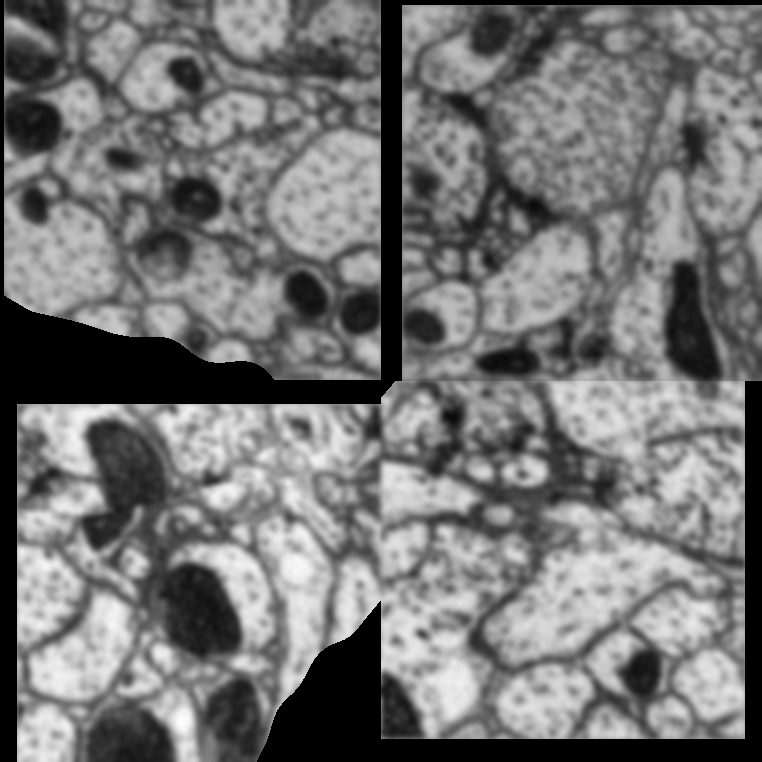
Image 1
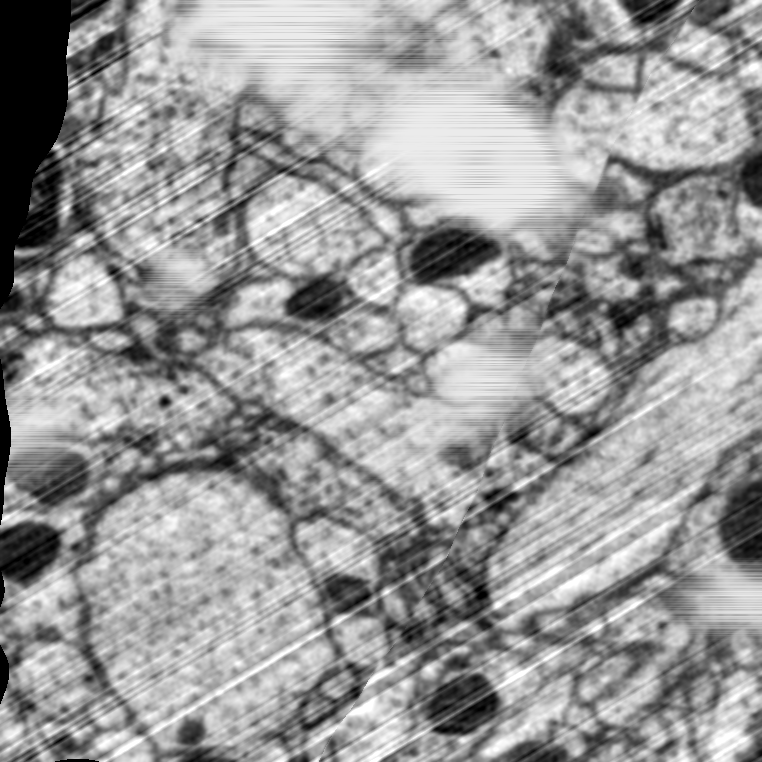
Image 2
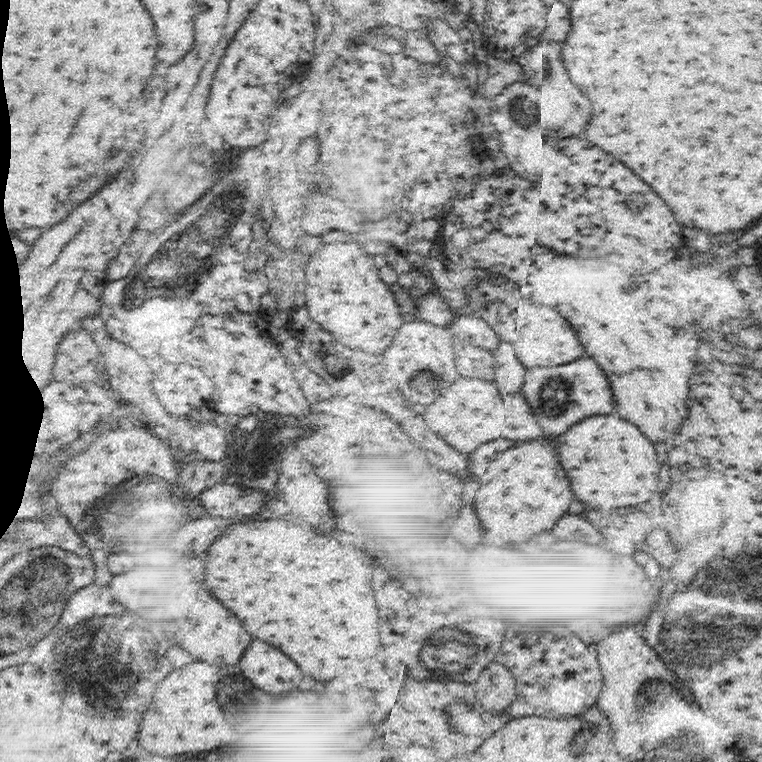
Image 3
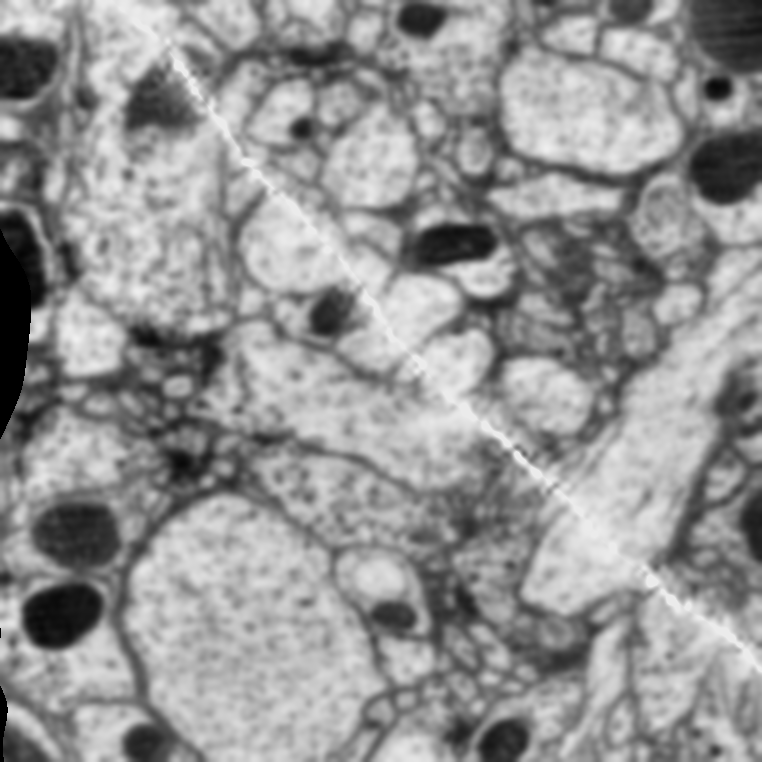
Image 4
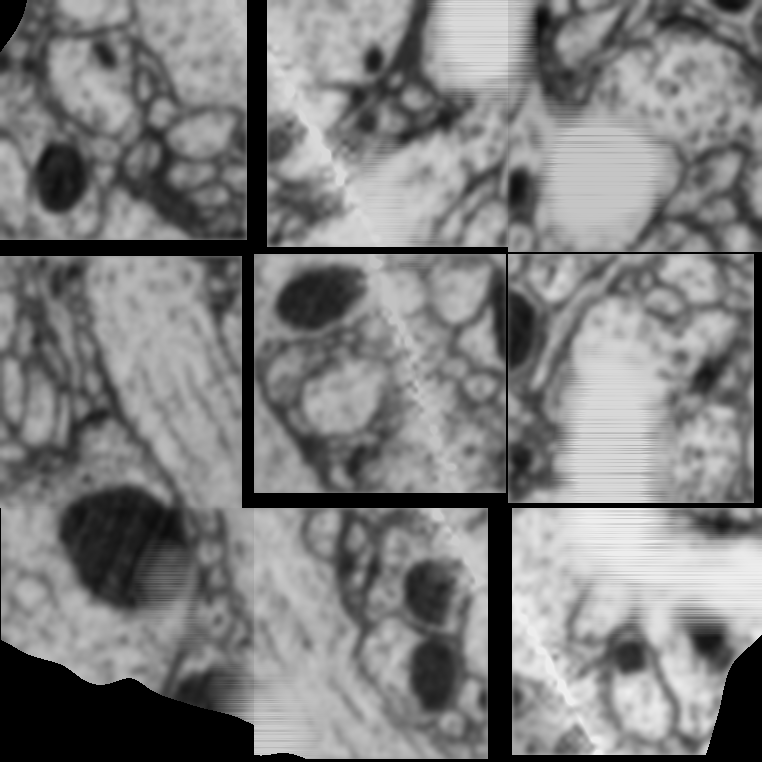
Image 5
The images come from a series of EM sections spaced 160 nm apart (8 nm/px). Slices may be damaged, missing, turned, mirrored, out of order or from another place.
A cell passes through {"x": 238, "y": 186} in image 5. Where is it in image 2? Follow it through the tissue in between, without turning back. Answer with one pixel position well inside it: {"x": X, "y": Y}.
{"x": 392, "y": 601}

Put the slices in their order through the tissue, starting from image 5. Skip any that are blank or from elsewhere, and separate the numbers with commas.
5, 2, 4, 3, 1

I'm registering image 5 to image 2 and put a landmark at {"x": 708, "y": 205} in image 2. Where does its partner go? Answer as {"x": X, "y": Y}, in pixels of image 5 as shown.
{"x": 432, "y": 590}

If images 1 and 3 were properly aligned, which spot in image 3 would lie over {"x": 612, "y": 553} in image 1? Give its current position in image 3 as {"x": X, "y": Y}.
{"x": 632, "y": 307}

